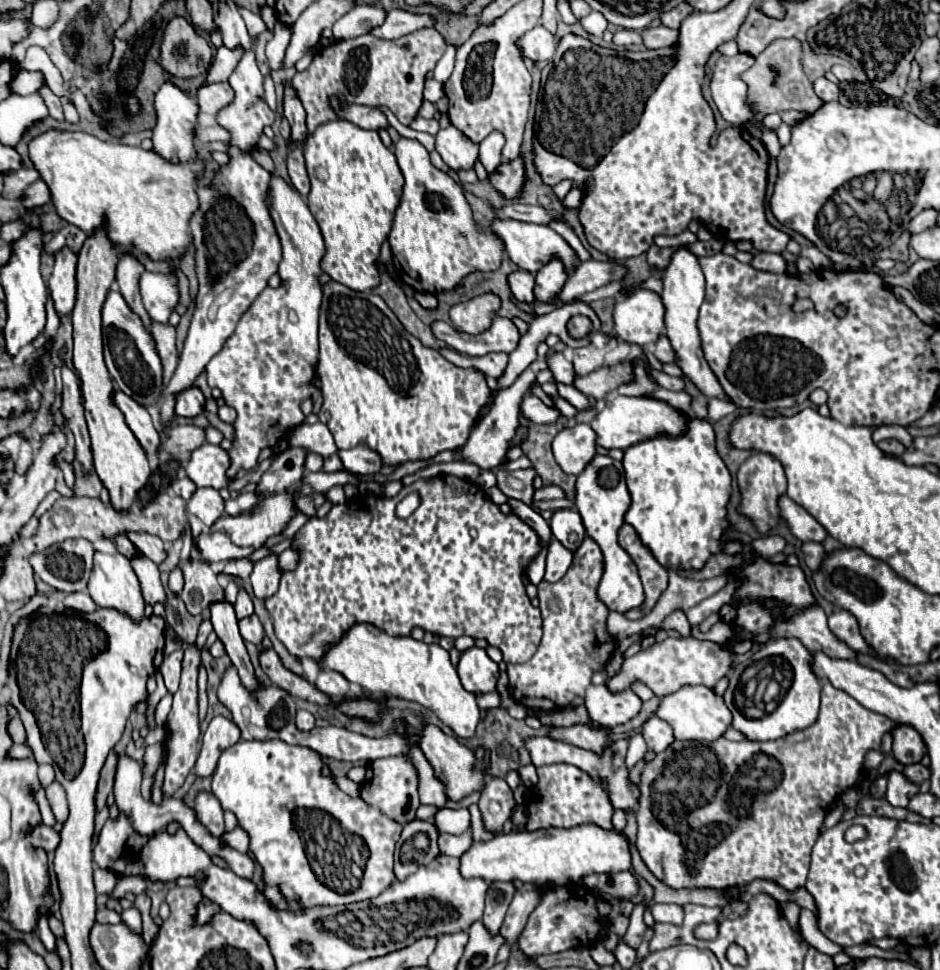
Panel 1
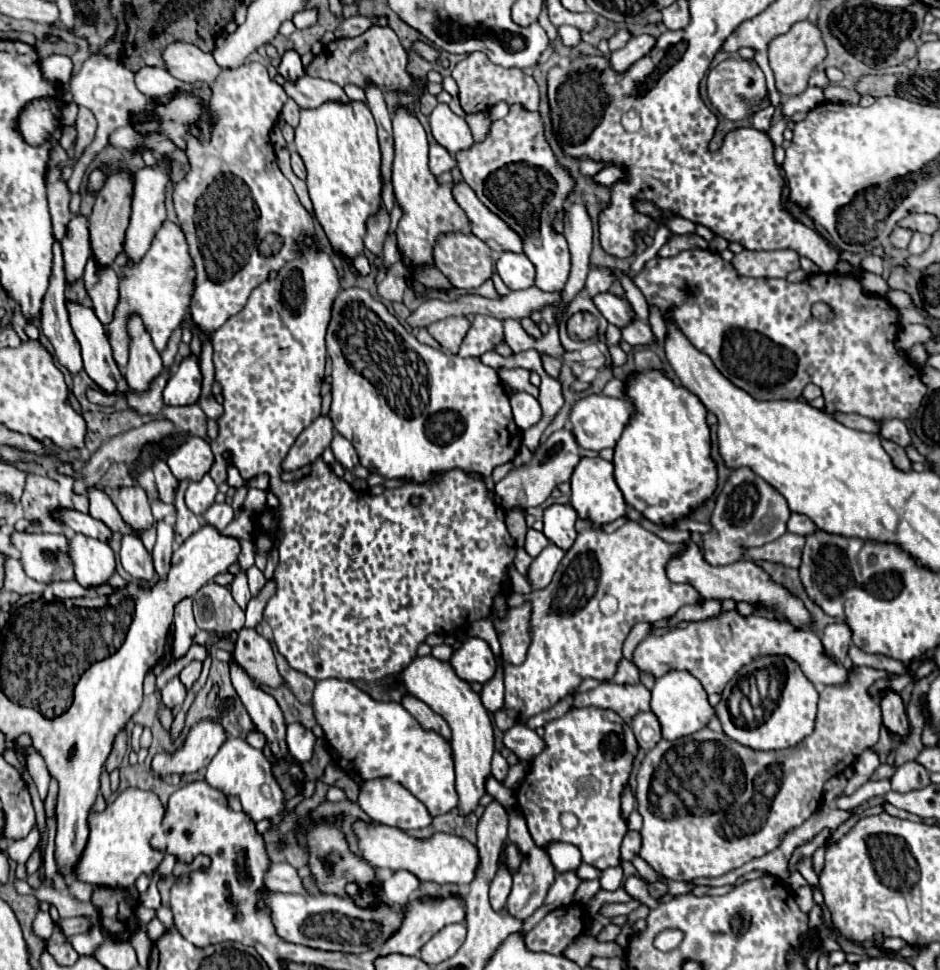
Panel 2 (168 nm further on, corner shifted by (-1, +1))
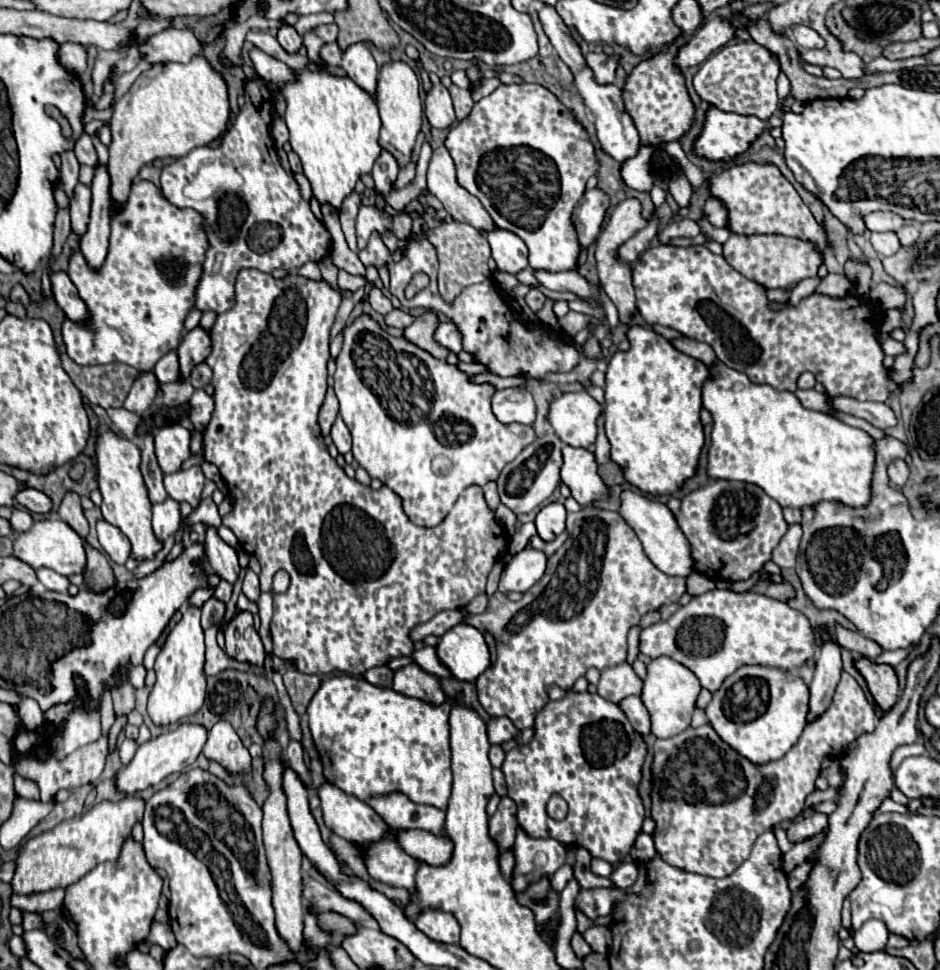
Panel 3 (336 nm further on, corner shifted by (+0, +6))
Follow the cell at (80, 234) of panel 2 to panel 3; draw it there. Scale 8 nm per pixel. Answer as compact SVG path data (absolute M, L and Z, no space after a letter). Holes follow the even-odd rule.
M78 183L74 189L74 197L70 201L70 217L72 217L72 231L82 235L86 229L86 221L90 221L90 187Z

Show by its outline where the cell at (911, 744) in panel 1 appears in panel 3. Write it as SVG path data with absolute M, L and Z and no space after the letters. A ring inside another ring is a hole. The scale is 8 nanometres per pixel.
M856 657L854 667L866 679L868 691L882 711L890 709L898 701L898 677L890 665L880 665L868 657Z

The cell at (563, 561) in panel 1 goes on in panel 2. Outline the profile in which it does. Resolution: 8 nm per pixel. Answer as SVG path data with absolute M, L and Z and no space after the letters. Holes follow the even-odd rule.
M549 544L549 546L533 560L533 564L531 564L529 574L527 574L529 584L531 584L535 590L537 590L537 588L547 588L549 582L553 580L555 572L557 572L563 556L565 556L565 552L563 552L559 546Z

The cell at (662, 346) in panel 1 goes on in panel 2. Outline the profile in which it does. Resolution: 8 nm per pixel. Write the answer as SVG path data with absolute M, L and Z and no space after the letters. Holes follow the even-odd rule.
M637 318L627 328L623 328L621 334L623 334L623 340L629 342L629 344L633 344L633 346L639 346L639 344L655 344L657 342L657 338L651 332L649 324L647 322L641 322Z

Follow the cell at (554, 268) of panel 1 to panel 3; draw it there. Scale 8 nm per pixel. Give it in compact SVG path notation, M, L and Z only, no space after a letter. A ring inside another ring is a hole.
M510 83L510 85L500 85L496 91L492 91L488 97L482 97L478 103L474 103L470 115L462 121L458 121L456 125L450 127L448 131L448 137L444 141L450 157L454 159L454 167L456 167L456 177L458 177L458 183L468 191L472 193L474 197L478 197L478 201L482 203L482 207L488 211L488 215L492 217L494 225L496 227L502 227L502 229L508 229L512 233L516 233L528 247L528 261L530 261L530 267L532 269L546 269L546 271L570 271L576 267L576 261L578 261L578 255L580 255L580 243L578 243L578 235L576 235L576 229L574 229L574 223L572 223L572 211L576 207L576 203L582 199L584 191L586 191L586 181L598 171L598 159L596 159L596 151L594 151L594 145L590 141L590 135L588 131L582 127L582 123L574 117L574 113L564 107L556 95L552 95L546 87L542 85L534 85L534 83Z

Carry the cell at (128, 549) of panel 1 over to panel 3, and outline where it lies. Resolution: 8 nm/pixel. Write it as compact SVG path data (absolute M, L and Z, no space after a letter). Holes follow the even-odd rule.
M20 489L14 499L22 507L26 507L28 511L34 511L34 513L48 513L52 507L50 499L42 491L36 491L36 489Z

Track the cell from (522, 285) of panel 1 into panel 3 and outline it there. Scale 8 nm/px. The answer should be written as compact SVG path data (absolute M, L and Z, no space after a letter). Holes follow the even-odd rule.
M498 227L498 229L488 231L486 237L488 237L488 245L492 249L492 259L496 261L500 271L518 273L528 267L526 245L518 235Z

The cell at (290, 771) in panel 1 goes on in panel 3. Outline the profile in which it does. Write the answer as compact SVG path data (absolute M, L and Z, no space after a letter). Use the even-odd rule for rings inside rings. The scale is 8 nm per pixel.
M218 721L208 731L208 741L202 749L208 759L218 761L232 773L246 773L250 769L250 753L228 721Z

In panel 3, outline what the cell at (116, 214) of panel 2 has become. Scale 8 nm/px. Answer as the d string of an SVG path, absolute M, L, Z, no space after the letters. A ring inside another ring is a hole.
M194 55L190 63L156 63L140 73L134 85L116 103L110 119L112 145L110 177L112 177L112 207L126 201L126 193L140 167L158 157L184 157L194 147L202 147L218 139L230 119L228 85L220 71L216 71L204 55Z

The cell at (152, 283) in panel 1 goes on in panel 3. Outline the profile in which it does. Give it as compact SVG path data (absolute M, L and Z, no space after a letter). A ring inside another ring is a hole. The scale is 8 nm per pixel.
M134 181L132 187L130 187L130 193L128 193L128 199L126 203L122 203L118 207L118 211L114 213L112 221L110 221L110 243L108 243L108 253L106 253L106 259L102 263L100 269L92 269L88 265L88 261L84 259L82 251L74 251L70 255L70 263L68 263L68 277L72 279L72 283L76 285L78 289L78 295L80 299L86 303L88 307L88 313L90 313L90 319L86 323L74 323L70 319L64 319L62 323L62 335L64 335L64 343L66 343L66 349L68 349L68 355L78 363L78 365L106 365L106 363L124 363L124 365L130 365L130 367L136 367L140 371L152 371L156 361L166 355L168 351L176 351L178 345L180 345L180 339L182 339L182 331L184 331L184 319L188 315L188 311L194 307L194 287L198 285L200 281L200 275L202 275L202 263L204 263L204 255L206 255L206 249L208 249L208 235L206 235L206 227L204 227L204 219L200 213L196 213L194 209L180 209L176 205L172 205L164 195L162 191L152 183L152 181Z

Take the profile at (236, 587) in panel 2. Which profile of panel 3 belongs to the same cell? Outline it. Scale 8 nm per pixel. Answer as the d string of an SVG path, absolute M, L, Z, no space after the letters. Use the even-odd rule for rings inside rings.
M208 527L206 535L202 539L204 543L204 553L206 553L206 561L208 567L212 567L212 571L220 577L226 579L228 583L236 583L240 567L238 567L238 555L236 551L226 545L220 537L216 527Z

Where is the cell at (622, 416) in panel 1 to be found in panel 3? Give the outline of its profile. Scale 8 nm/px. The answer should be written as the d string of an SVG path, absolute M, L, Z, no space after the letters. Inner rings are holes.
M576 391L550 401L548 421L564 443L588 447L596 441L596 419L600 413L600 405L586 391Z

